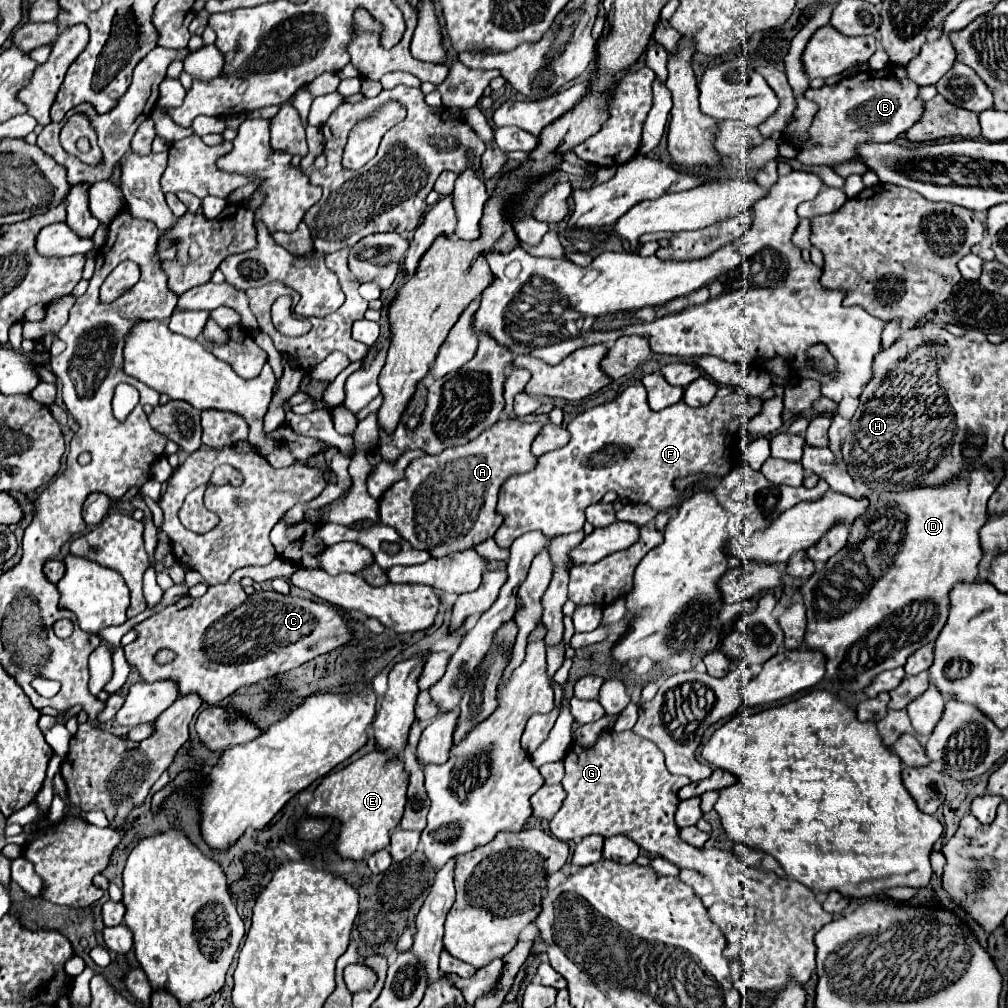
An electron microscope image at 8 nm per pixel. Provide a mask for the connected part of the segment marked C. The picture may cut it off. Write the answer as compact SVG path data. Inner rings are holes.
M245 568L237 570L225 584L209 586L201 598L193 598L187 594L179 602L165 606L161 612L133 626L137 638L129 646L125 646L125 658L131 664L131 668L135 668L145 682L173 680L179 686L179 696L197 694L203 698L205 704L219 704L223 698L227 698L243 686L265 682L275 674L297 668L303 662L319 654L327 654L351 640L351 632L347 630L343 616L331 606L315 604L305 598L283 596L273 590L255 592L247 596L239 586L239 580L243 576ZM161 648L171 648L173 652L177 652L177 658L171 664L157 666L153 662L153 656Z

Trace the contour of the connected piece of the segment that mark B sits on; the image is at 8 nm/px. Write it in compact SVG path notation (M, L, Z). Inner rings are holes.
M887 64L879 72L857 72L855 76L843 78L833 86L823 86L819 90L805 90L803 96L819 104L819 112L809 126L809 140L801 142L791 138L791 146L797 150L795 160L805 166L827 164L837 166L847 160L857 158L857 146L863 142L893 142L909 126L913 126L923 112L923 102L917 98L917 84L907 80L905 68Z

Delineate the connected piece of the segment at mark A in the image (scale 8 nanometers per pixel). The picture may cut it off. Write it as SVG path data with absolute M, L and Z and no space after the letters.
M505 418L465 446L447 448L437 456L411 460L405 476L379 498L381 524L393 526L413 548L423 548L431 552L433 558L475 548L485 542L503 524L503 518L495 510L503 482L511 476L531 472L537 466L531 454L531 444L539 428L539 422L527 424Z

